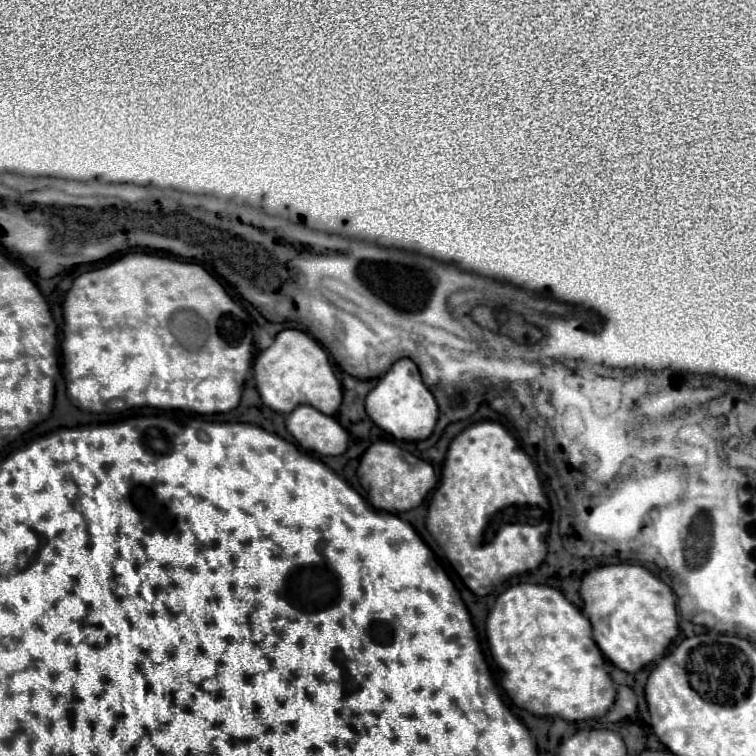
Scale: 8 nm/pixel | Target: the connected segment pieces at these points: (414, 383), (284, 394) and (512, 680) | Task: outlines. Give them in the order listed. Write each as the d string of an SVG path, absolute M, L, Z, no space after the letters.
M409 358L397 360L391 370L377 382L377 386L367 394L365 408L369 418L385 432L399 440L425 440L431 436L439 410L433 394L421 380L417 366Z
M287 328L279 332L275 342L257 356L253 374L263 404L275 412L289 414L295 406L309 404L327 416L335 416L343 400L341 384L331 370L325 350L301 330Z
M516 584L511 586L509 590L505 590L497 598L495 608L489 612L487 616L487 638L489 638L489 646L491 646L491 654L495 658L495 662L499 664L499 668L505 672L501 686L509 692L507 696L523 710L529 710L537 716L559 716L563 720L569 722L577 722L577 720L589 720L589 718L601 718L609 712L609 708L615 702L615 684L613 684L613 692L611 692L611 676L605 672L605 658L601 654L601 650L597 648L597 644L591 638L591 622L581 614L581 610L577 606L573 606L558 589L546 584Z

